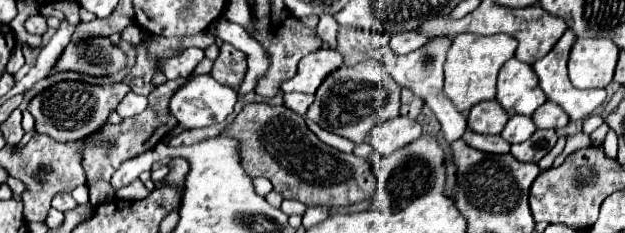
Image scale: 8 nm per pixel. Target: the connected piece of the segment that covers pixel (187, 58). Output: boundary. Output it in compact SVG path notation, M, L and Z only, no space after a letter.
M189 47L185 49L181 55L177 57L171 57L167 61L159 61L157 69L167 77L167 79L177 79L177 77L183 77L187 79L193 69L197 67L197 63L203 59L203 51L197 49L197 47Z

